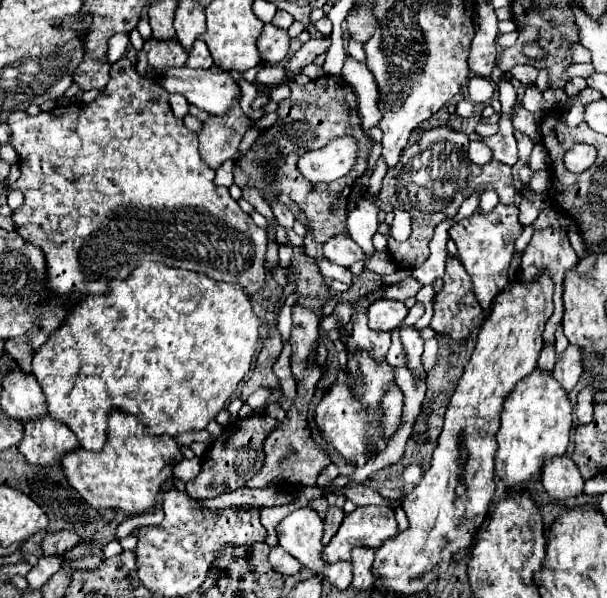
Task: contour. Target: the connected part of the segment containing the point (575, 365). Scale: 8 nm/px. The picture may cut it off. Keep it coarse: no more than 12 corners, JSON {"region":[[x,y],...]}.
{"region":[[576,345],[556,361],[552,375],[566,389],[576,387],[582,375]]}

